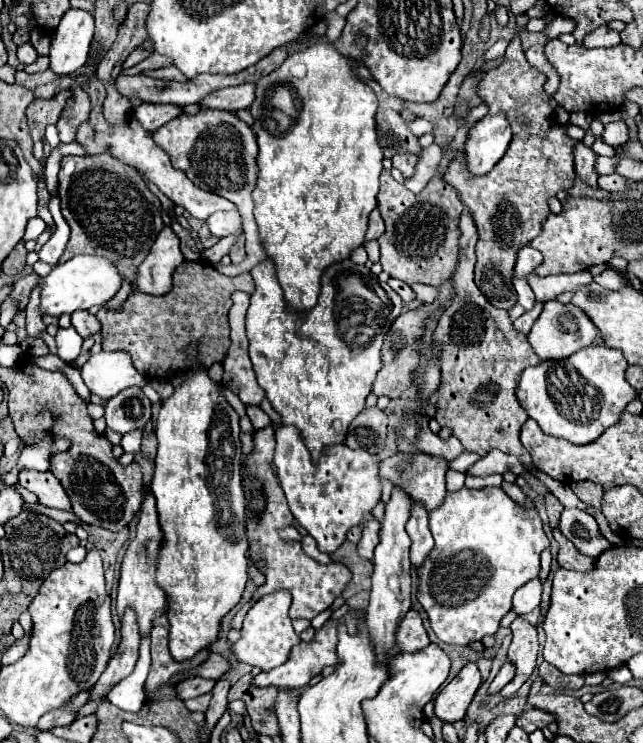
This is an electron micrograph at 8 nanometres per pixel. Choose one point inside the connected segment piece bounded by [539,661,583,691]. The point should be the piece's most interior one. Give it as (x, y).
(551, 676)

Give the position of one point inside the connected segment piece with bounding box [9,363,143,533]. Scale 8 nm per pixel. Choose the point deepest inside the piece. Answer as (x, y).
(104, 493)

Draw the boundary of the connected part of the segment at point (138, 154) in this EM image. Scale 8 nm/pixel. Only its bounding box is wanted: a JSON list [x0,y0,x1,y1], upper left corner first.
[77,105,235,221]

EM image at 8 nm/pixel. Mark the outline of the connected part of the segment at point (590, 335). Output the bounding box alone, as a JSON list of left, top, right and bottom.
[527,301,597,359]

